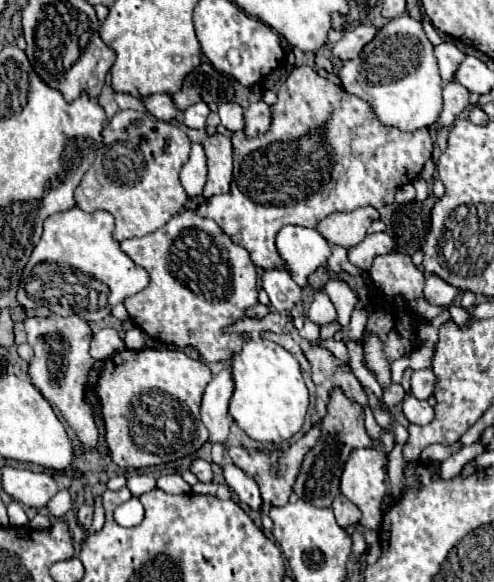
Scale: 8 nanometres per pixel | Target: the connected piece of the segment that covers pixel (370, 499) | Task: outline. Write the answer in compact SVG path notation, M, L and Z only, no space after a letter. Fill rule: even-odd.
M353 449L345 467L343 467L341 481L339 481L339 493L361 509L361 513L363 513L361 523L373 531L377 531L381 527L381 517L383 517L381 503L383 503L383 497L387 495L385 465L387 465L387 459L385 459L385 455L381 455L381 451L377 451L377 449Z

